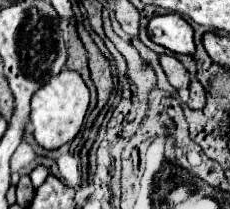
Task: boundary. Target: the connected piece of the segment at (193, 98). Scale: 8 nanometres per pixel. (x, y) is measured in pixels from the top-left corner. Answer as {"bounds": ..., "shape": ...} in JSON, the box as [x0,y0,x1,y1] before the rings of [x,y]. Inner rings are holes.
{"bounds":[187,79,205,109],"shape":[[[191,79],[187,105],[189,105],[191,109],[203,109],[203,107],[205,107],[205,91],[203,91],[203,87],[201,87],[201,83],[199,83],[197,79]]]}

